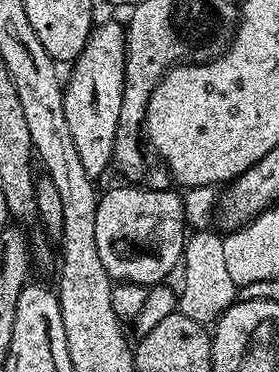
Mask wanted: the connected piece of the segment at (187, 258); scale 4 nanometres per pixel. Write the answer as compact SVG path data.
M211 229L196 230L186 238L185 249L182 253L183 289L178 290L175 305L179 313L204 325L217 320L221 313L236 301L239 293L239 286L234 283L234 279L228 274L224 263L223 241L224 238L219 233L217 235L211 232Z

